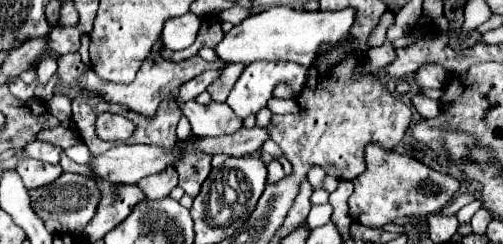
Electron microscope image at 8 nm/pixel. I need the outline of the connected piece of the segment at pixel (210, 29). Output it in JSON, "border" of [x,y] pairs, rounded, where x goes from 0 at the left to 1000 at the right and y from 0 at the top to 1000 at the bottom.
{"border":[[[412,78],[400,94],[400,119],[392,135],[392,168],[376,193],[376,201],[360,201],[360,209],[340,209],[340,201],[320,201],[320,225],[328,242],[340,242],[340,250],[364,250],[372,234],[384,234],[400,193],[427,193],[435,168],[443,160],[443,127],[439,127],[439,94],[423,86],[423,78]]]}

